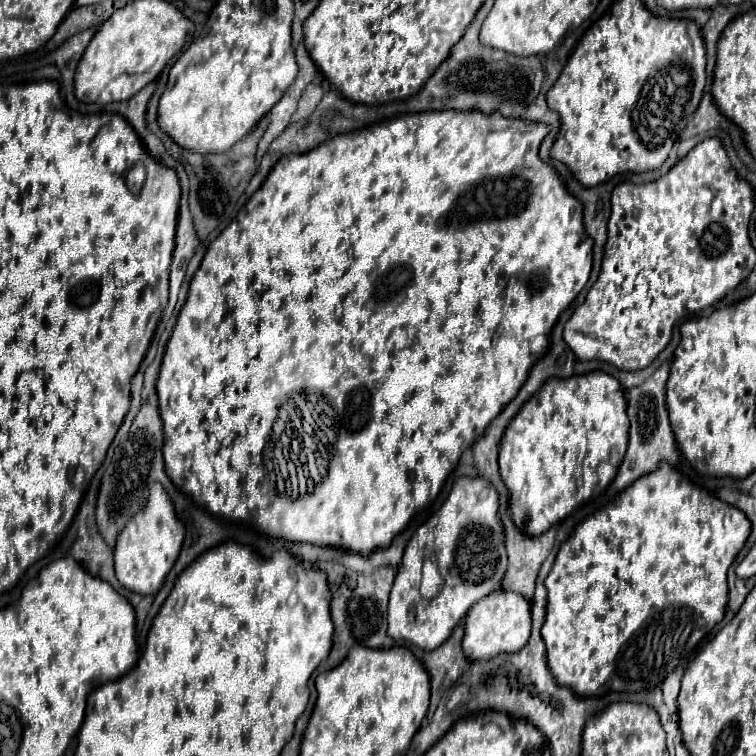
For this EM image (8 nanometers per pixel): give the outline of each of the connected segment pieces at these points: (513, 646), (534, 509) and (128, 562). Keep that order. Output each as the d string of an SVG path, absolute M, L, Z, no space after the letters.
M503 589L493 591L491 595L475 603L467 613L463 651L473 661L491 659L499 653L515 653L525 647L529 633L531 633L531 603L519 593L509 593Z
M591 371L591 373L585 373L585 375L573 375L571 379L549 379L549 383L545 383L521 407L521 411L515 415L515 419L507 425L505 435L501 439L501 449L499 449L499 473L501 473L501 479L503 479L505 487L511 493L511 515L513 515L513 521L517 523L517 527L521 529L521 533L541 535L553 523L563 521L581 503L589 501L597 493L597 489L605 489L615 479L615 475L619 471L619 463L623 461L623 455L625 455L625 449L627 449L627 439L629 439L629 435L627 435L627 401L625 401L625 391L615 377L611 377L605 371Z
M155 483L155 487L151 487L151 495L147 495L147 507L143 507L143 511L137 511L127 521L127 527L123 527L123 531L119 533L119 541L115 541L113 561L119 583L123 583L123 587L139 595L157 593L181 551L183 539L185 525L175 515L173 503L165 489L159 487L159 483Z

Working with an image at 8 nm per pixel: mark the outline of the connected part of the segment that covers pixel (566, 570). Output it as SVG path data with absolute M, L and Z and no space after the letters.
M663 463L659 471L651 471L651 475L643 475L643 479L637 479L613 503L609 503L601 511L581 521L571 533L571 537L559 549L553 569L545 581L549 599L547 599L547 617L545 617L541 635L547 645L547 663L555 683L569 687L571 691L575 691L575 695L581 695L581 697L601 697L609 691L643 691L643 689L661 685L665 677L679 665L679 661L687 657L695 649L695 645L723 619L725 607L727 607L727 593L729 593L727 569L733 563L735 555L745 545L749 533L751 533L751 523L743 515L743 511L719 501L715 495L711 495L705 489L693 487L687 481L687 477L683 477L669 463Z

